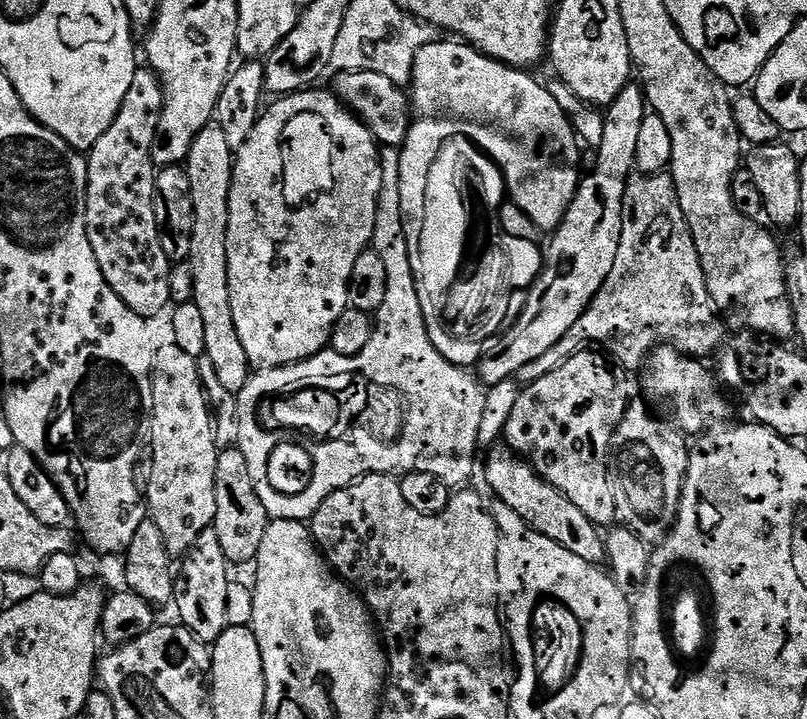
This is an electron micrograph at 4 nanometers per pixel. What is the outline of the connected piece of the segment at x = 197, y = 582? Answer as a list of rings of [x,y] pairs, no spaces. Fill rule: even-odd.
[[[215,527],[205,530],[198,542],[183,557],[184,565],[178,568],[178,591],[174,596],[174,605],[179,623],[190,629],[199,640],[214,642],[225,628],[229,627],[228,620],[228,571],[230,565],[224,559],[224,551],[218,543]]]

